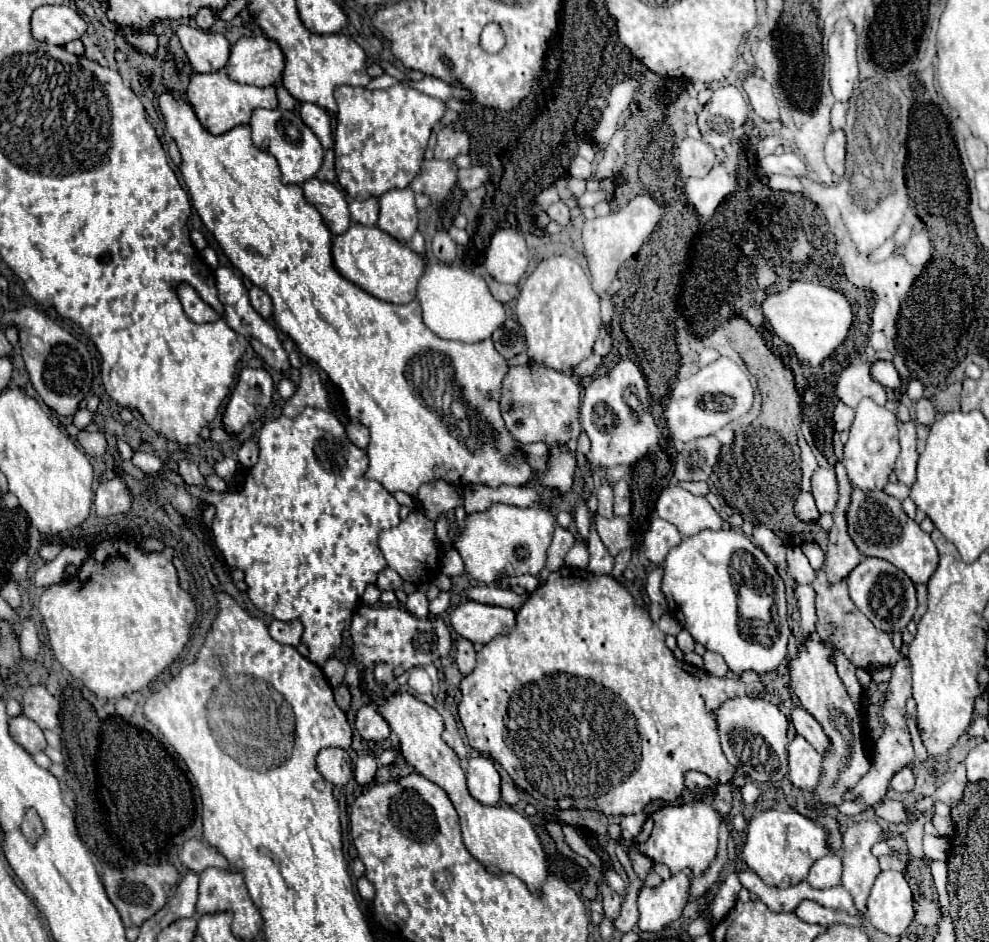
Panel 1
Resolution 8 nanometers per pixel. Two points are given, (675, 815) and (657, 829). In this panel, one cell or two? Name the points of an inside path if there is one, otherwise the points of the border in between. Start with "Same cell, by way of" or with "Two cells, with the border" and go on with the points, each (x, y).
Same cell, by way of (664, 822)

